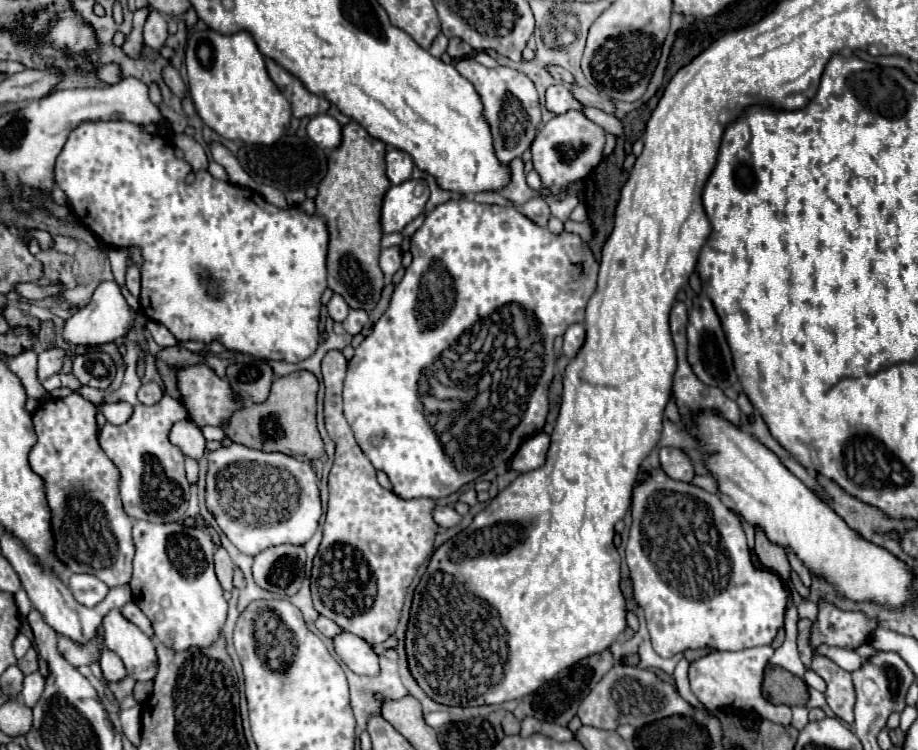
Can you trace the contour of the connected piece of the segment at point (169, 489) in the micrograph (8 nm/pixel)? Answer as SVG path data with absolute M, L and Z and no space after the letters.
M165 394L161 398L161 402L157 402L153 406L143 406L143 404L133 406L133 414L125 424L121 424L121 426L105 424L105 428L101 430L99 444L101 444L103 452L107 454L107 458L117 466L117 470L121 474L119 492L121 492L123 510L127 516L131 516L135 520L147 520L153 524L183 520L187 504L189 504L189 482L185 478L185 456L181 454L181 450L177 446L173 446L169 442L167 434L169 434L169 428L177 420L183 420L185 416L187 416L187 412L185 412L183 404L175 398L171 398L169 394Z

